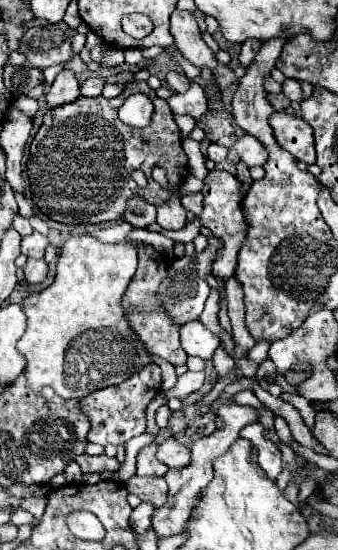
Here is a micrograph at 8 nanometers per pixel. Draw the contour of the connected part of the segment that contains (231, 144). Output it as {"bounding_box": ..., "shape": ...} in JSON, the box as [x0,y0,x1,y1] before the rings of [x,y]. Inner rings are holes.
{"bounding_box":[219,135,267,167],"shape":[[[229,135],[229,137],[221,137],[219,145],[233,149],[241,163],[245,163],[247,167],[255,167],[255,165],[265,165],[267,161],[267,151],[265,147],[251,135]]]}

